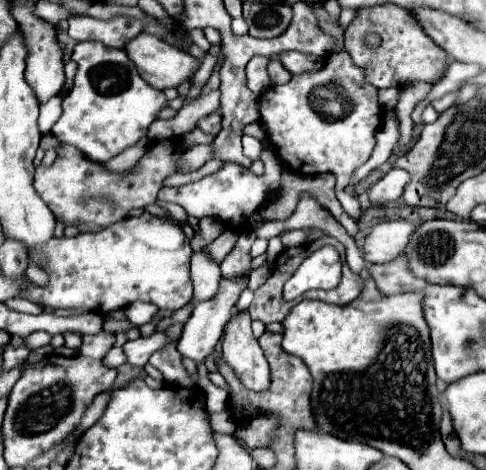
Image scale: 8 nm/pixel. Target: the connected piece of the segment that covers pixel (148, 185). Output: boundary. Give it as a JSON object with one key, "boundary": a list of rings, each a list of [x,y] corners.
{"boundary":[[[194,129],[180,141],[156,141],[130,173],[108,173],[100,163],[88,161],[76,147],[64,145],[52,167],[40,165],[36,169],[34,189],[56,219],[64,221],[66,225],[76,225],[80,231],[100,231],[126,219],[130,209],[142,209],[154,203],[158,191],[162,189],[162,181],[170,173],[178,171],[176,161],[182,157],[182,153],[198,143],[210,141],[214,141],[214,135],[204,135],[200,129]]]}

